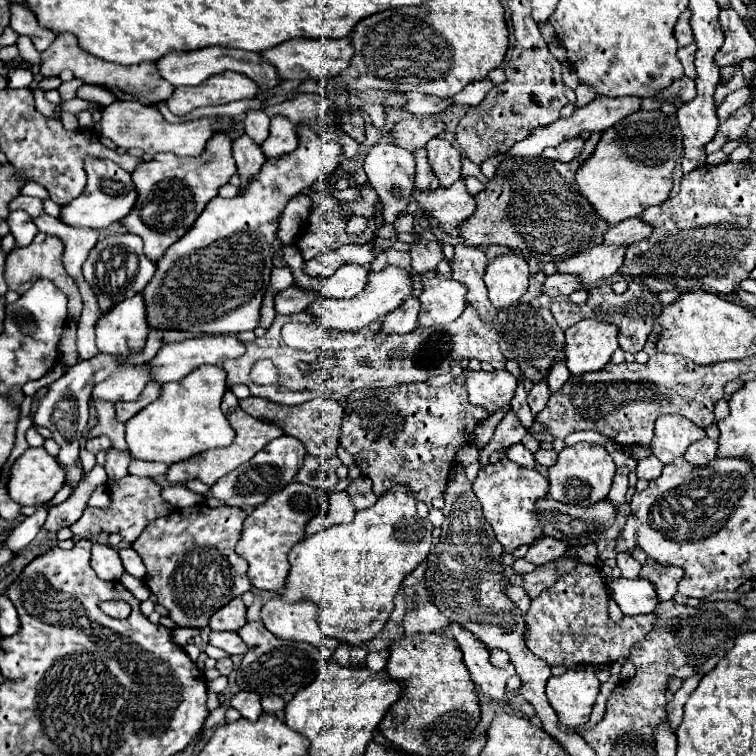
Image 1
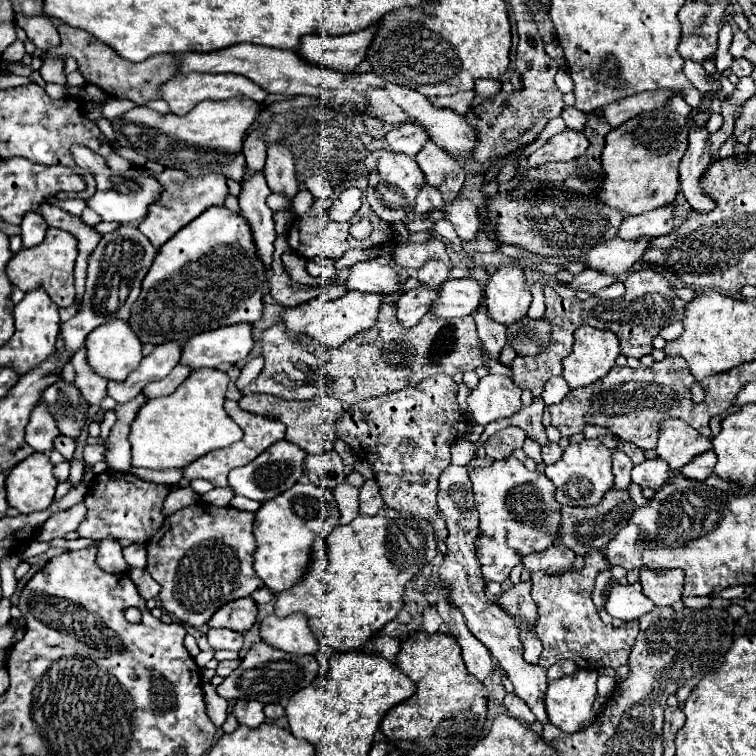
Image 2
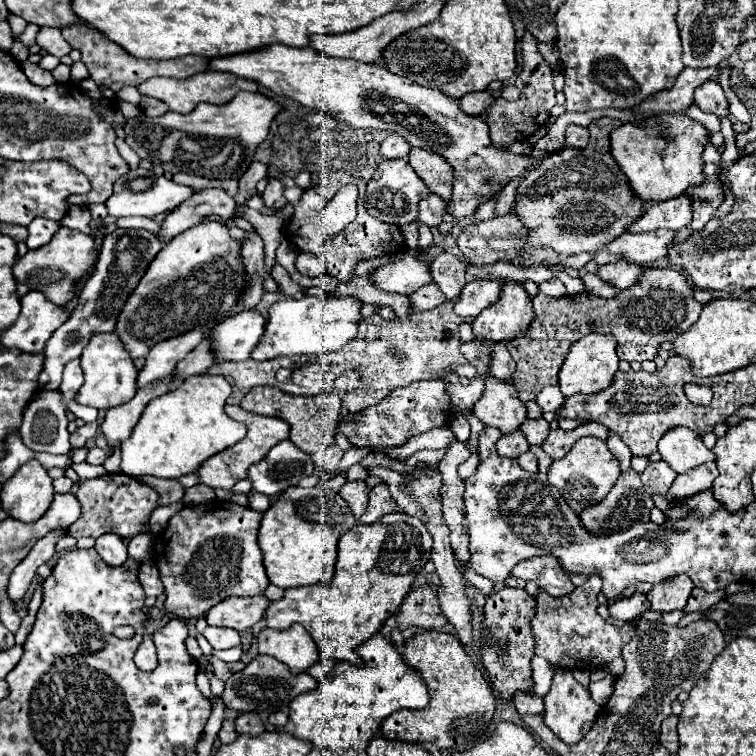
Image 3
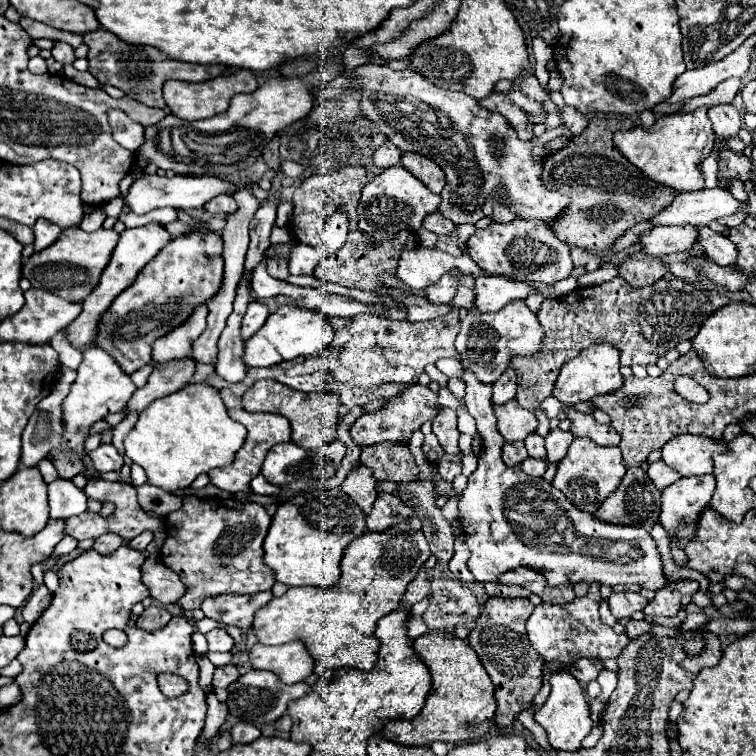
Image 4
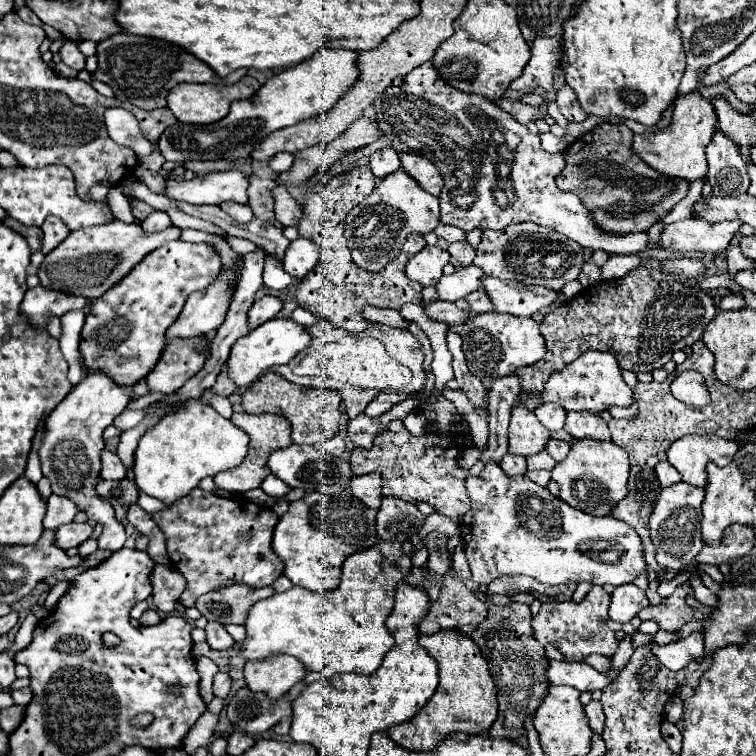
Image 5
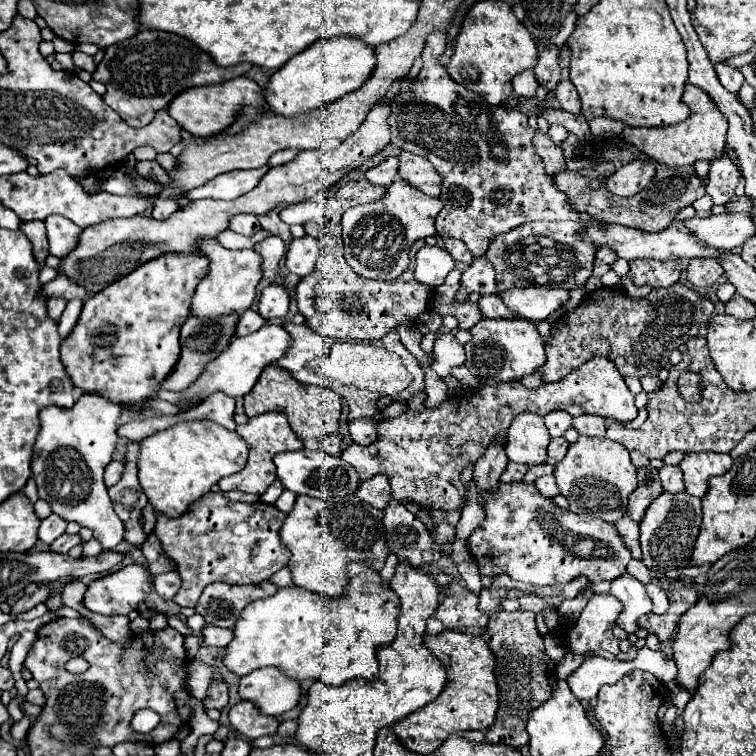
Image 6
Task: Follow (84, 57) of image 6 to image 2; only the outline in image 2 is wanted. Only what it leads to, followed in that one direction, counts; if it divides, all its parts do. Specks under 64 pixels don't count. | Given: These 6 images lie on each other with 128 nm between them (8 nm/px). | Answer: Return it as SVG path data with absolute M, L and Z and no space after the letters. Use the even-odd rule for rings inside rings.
M16 14L16 26L24 28L28 38L34 42L36 48L44 50L44 48L52 48L52 46L58 46L60 44L60 38L58 38L58 30L54 26L52 20L48 20L46 16L20 16Z

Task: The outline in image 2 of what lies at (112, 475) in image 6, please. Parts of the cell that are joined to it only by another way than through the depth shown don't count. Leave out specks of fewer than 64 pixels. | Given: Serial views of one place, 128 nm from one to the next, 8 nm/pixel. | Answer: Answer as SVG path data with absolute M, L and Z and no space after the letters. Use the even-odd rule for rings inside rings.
M88 444L84 448L84 462L86 462L86 466L92 466L92 464L104 460L104 452L106 452L104 444Z

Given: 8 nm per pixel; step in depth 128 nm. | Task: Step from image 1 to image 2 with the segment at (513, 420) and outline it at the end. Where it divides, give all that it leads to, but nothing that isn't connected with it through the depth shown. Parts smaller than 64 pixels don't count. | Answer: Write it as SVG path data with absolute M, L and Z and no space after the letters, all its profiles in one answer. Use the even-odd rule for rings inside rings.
M508 426L496 434L492 434L486 442L484 442L484 448L486 448L486 454L494 460L498 458L506 458L510 456L516 448L522 448L526 440L526 432L516 428L516 426Z

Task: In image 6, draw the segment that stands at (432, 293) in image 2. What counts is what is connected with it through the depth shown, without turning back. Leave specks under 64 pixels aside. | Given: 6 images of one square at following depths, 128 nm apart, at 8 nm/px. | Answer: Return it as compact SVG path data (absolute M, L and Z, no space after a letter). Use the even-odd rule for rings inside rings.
M476 258L470 264L470 268L462 272L460 288L468 292L478 292L478 294L494 294L498 288L496 288L492 264L488 264L484 258Z

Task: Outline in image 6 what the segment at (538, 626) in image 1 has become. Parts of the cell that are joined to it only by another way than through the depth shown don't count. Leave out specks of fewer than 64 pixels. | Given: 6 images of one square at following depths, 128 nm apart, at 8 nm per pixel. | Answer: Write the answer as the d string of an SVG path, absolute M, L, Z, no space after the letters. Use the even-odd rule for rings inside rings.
M594 594L574 626L566 630L564 644L568 644L568 650L574 654L598 650L606 650L614 656L620 654L618 638L612 634L620 610L622 604L612 594Z

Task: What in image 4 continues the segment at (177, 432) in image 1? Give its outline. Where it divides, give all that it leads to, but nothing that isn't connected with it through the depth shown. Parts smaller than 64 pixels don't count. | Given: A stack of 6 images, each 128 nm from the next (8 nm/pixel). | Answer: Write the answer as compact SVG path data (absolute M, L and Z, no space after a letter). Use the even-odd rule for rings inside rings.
M188 384L166 398L154 400L140 412L136 426L124 440L124 450L134 464L146 470L150 484L172 492L186 488L202 472L230 464L244 438L246 428L228 416L218 388Z

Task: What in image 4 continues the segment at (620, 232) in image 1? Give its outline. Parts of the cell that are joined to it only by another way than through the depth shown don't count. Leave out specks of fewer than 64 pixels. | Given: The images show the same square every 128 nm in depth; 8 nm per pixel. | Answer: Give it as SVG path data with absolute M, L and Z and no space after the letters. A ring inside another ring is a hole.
M706 188L700 192L682 192L678 194L668 208L664 208L650 222L654 226L668 224L710 224L716 218L730 216L740 210L740 202L732 198L730 192L722 188Z

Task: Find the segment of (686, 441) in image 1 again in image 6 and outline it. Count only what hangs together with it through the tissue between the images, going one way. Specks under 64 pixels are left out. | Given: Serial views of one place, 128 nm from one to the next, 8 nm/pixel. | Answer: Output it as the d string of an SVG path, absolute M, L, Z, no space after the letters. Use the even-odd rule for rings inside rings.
M686 452L680 468L684 472L684 484L686 492L692 496L702 498L708 490L706 480L710 476L718 476L728 472L732 466L730 454L718 454L718 452Z

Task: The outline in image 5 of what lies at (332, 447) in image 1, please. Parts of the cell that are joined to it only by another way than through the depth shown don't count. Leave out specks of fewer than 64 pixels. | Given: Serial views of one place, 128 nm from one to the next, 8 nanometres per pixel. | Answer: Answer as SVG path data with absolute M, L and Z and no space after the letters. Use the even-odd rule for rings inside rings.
M266 372L262 374L244 394L242 394L242 408L248 414L262 414L272 412L280 414L292 424L292 440L296 444L320 444L328 438L332 438L338 432L338 420L340 420L340 396L336 390L324 390L324 388L302 388L288 380L284 380L280 374Z

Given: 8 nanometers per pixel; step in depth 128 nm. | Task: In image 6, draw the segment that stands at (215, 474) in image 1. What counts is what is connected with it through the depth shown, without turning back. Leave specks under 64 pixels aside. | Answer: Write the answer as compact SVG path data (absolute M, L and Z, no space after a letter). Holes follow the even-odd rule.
M268 412L268 414L260 414L256 418L250 418L246 424L238 424L236 432L248 442L250 448L250 456L246 466L232 474L226 476L218 482L218 486L222 490L240 490L240 492L252 492L252 494L264 494L266 488L276 480L276 468L272 462L272 456L278 452L286 452L286 450L300 450L304 444L298 440L298 436L292 432L286 416L282 412Z

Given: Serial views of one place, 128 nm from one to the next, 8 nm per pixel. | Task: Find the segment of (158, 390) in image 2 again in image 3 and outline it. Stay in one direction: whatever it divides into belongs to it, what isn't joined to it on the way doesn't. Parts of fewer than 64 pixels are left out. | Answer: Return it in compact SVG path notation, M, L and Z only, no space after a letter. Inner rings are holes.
M204 336L204 340L194 348L194 352L190 352L180 364L176 364L172 378L174 380L184 380L192 374L204 374L212 364L216 364L216 360L212 360L210 354L210 342Z

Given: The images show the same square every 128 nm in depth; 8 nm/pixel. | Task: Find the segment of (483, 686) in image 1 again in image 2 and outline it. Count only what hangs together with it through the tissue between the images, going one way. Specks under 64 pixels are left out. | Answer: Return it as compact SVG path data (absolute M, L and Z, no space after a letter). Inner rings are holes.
M440 588L436 606L440 610L442 620L450 626L450 636L454 636L456 642L460 644L460 648L462 648L462 658L464 658L464 664L466 664L468 672L472 676L476 676L476 680L480 680L480 682L490 678L492 672L494 672L492 656L490 656L488 648L468 630L460 610L452 608L448 604L448 590L446 588Z

